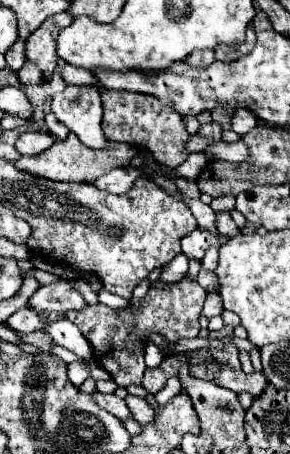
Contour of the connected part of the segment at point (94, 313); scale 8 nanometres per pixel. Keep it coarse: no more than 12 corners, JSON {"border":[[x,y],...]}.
{"border":[[153,281],[141,307],[67,313],[119,387],[141,385],[151,335],[199,335],[207,291]]}

